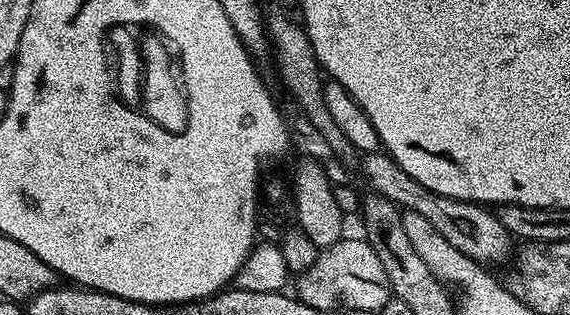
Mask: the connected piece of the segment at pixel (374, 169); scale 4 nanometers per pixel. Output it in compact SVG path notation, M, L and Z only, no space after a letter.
M384 152L368 155L365 162L367 162L367 180L374 191L402 209L426 216L431 220L432 227L457 251L475 259L479 264L490 264L489 262L499 262L506 258L511 236L503 228L496 213L480 203L455 200L453 197L439 196L438 193L431 192L404 172L403 168L395 164L393 158Z

